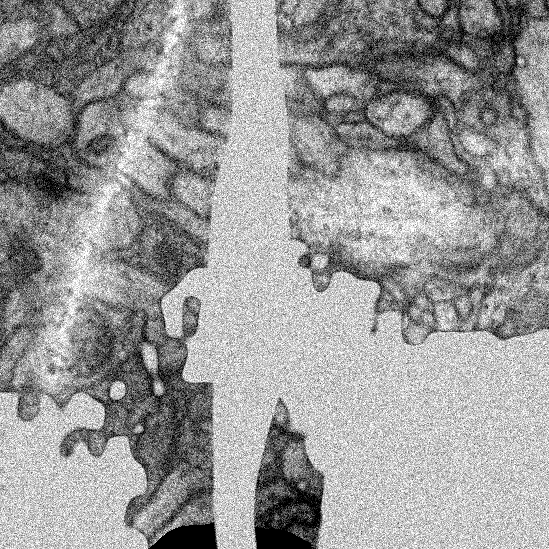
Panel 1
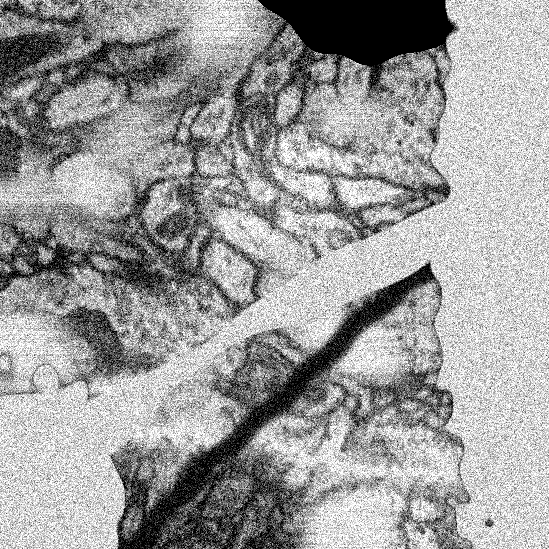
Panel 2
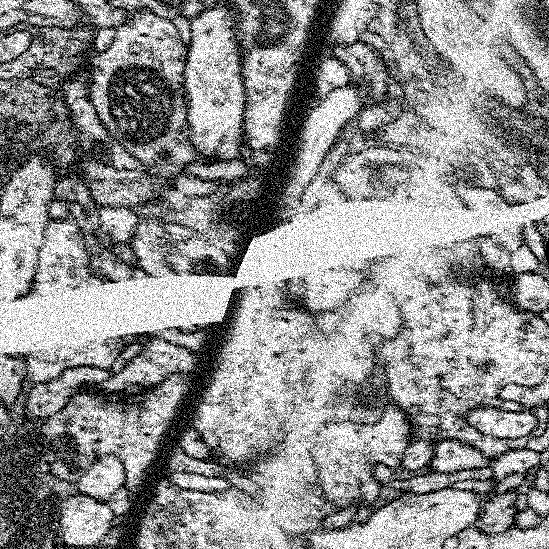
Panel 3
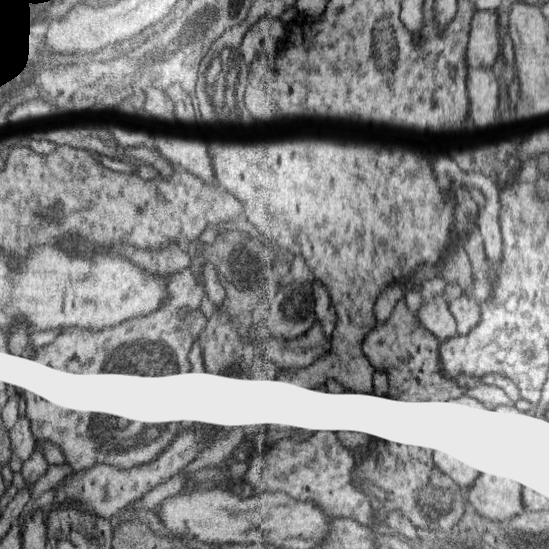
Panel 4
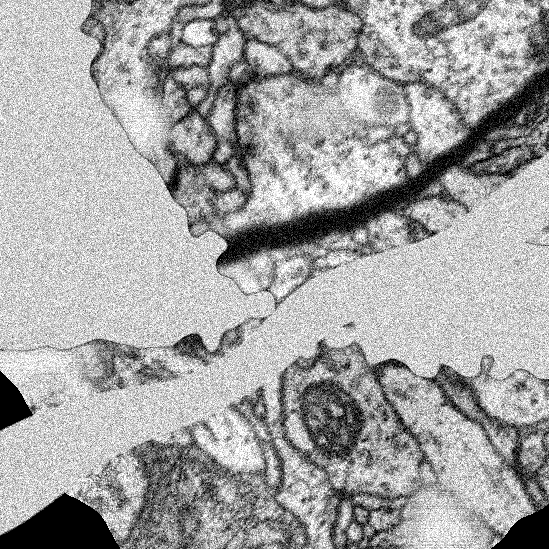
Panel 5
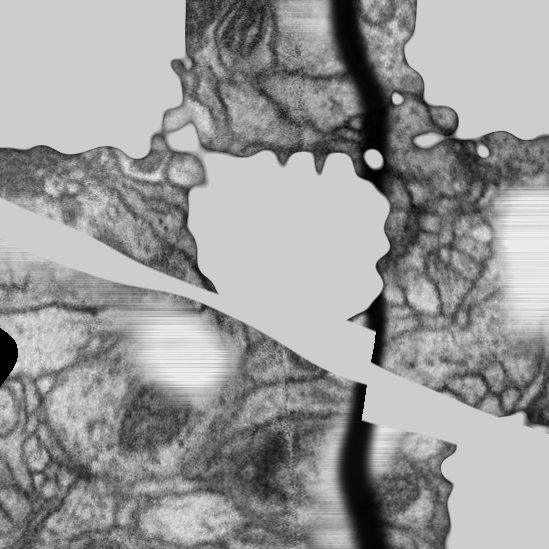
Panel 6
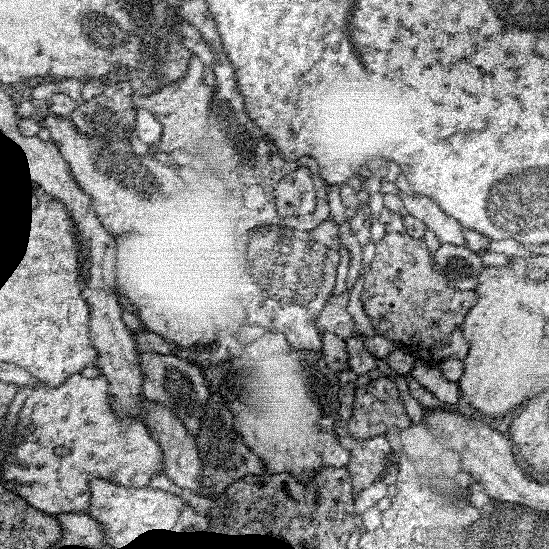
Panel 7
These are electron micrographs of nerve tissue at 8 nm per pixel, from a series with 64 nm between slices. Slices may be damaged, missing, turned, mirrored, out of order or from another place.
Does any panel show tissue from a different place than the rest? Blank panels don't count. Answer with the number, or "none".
7

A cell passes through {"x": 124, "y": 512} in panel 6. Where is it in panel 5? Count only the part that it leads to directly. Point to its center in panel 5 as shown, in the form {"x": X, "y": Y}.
{"x": 273, "y": 473}

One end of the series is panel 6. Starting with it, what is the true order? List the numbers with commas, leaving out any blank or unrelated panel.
6, 5, 4, 3, 2, 1

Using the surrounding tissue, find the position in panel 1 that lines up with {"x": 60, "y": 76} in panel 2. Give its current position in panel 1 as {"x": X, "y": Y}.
{"x": 2, "y": 6}

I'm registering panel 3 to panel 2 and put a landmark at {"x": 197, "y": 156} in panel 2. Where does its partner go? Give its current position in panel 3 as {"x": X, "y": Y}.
{"x": 380, "y": 113}

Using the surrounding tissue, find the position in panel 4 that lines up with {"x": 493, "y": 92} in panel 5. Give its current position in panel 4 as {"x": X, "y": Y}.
{"x": 300, "y": 86}

